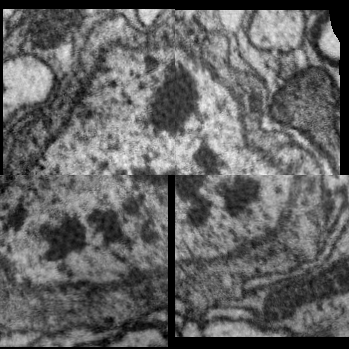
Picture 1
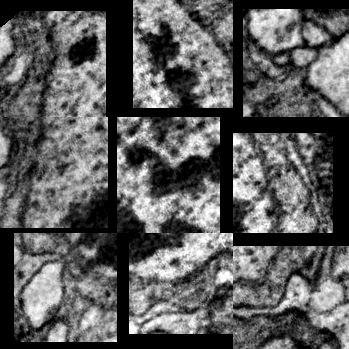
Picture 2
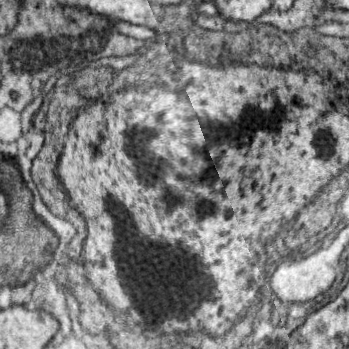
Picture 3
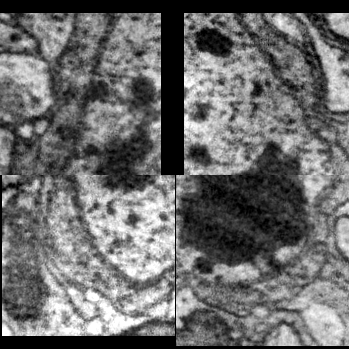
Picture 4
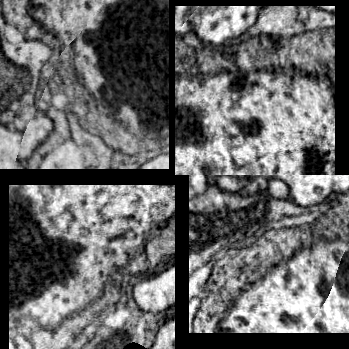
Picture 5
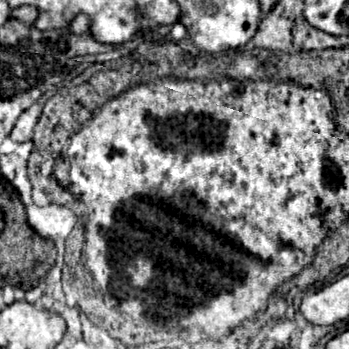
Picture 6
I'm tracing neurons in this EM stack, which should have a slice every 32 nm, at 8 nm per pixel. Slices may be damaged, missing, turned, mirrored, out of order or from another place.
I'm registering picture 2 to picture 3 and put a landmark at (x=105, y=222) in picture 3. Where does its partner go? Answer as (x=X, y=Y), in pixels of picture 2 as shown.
(x=207, y=235)

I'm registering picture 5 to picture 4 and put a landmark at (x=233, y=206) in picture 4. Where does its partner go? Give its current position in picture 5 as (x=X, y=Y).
(x=154, y=47)

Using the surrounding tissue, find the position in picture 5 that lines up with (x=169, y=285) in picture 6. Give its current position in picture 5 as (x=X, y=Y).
(x=159, y=93)

